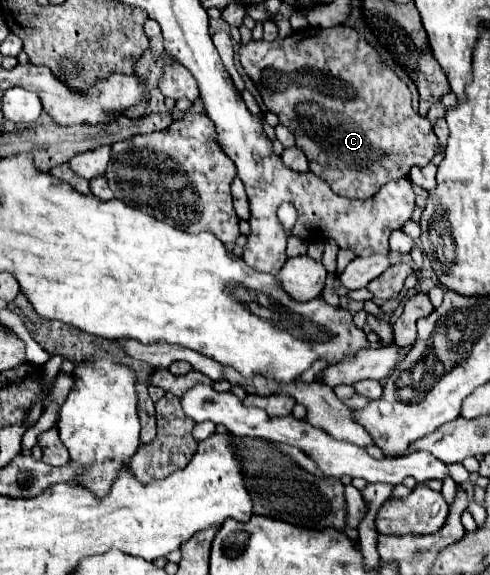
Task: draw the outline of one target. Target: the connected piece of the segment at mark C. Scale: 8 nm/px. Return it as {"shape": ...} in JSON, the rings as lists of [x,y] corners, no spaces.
{"shape":[[[311,28],[311,58],[309,42],[299,36],[299,42],[255,42],[241,44],[241,66],[261,92],[269,112],[279,116],[279,122],[295,134],[295,146],[305,152],[311,172],[329,184],[329,188],[353,200],[371,198],[383,184],[409,176],[413,166],[427,166],[437,154],[439,140],[433,134],[429,120],[421,118],[411,108],[411,92],[407,84],[389,68],[379,52],[353,28]]]}

